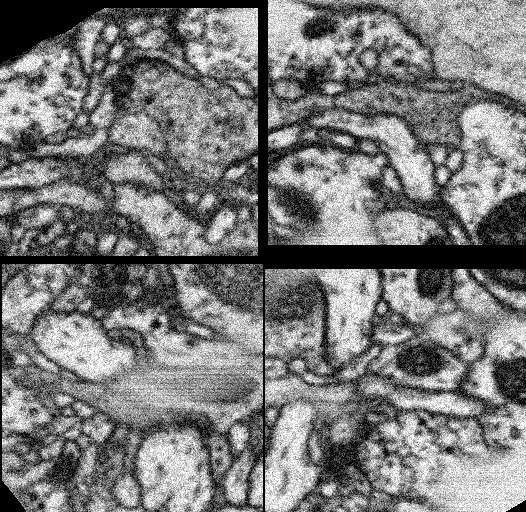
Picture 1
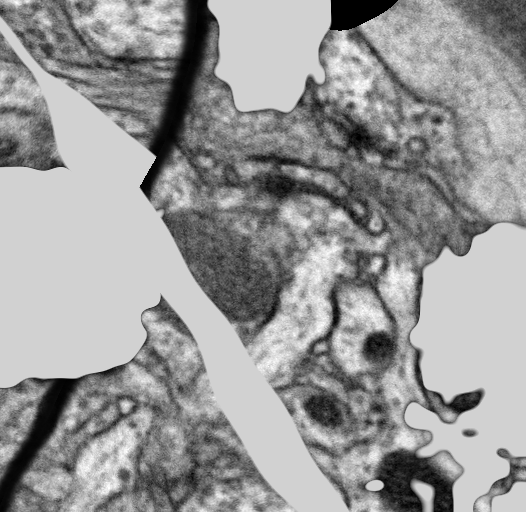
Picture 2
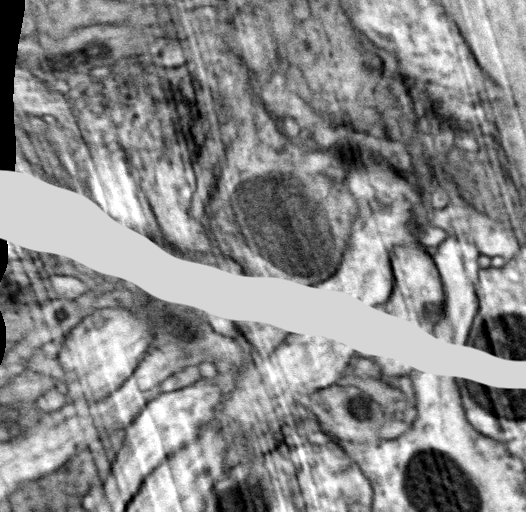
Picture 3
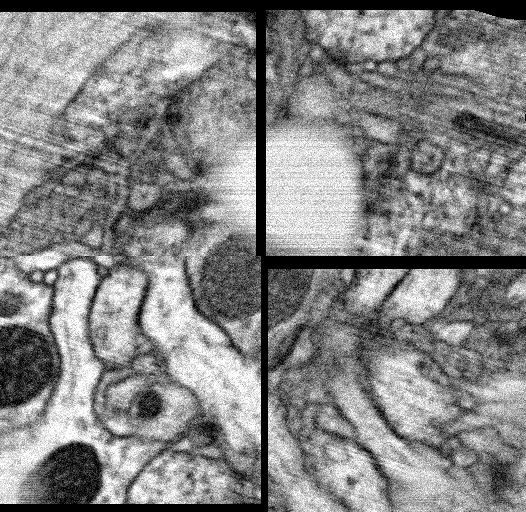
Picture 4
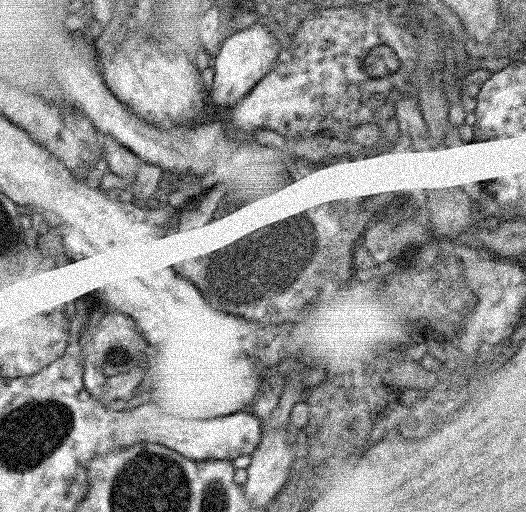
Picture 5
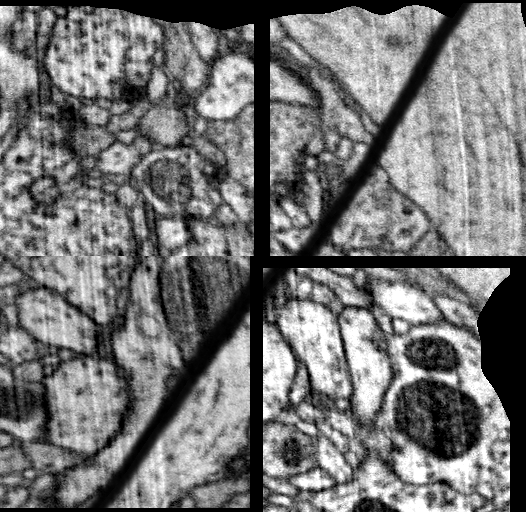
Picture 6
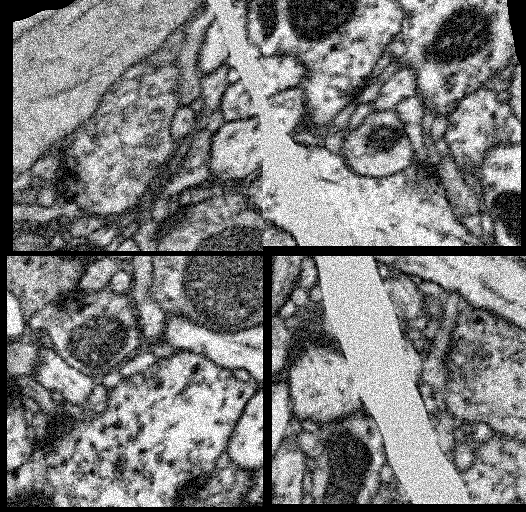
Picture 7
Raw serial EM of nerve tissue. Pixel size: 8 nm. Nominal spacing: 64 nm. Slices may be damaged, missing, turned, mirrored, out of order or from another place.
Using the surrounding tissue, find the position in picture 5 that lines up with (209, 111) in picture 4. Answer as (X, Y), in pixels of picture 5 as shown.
(431, 301)

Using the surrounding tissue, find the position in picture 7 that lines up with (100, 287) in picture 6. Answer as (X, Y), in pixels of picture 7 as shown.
(222, 392)

